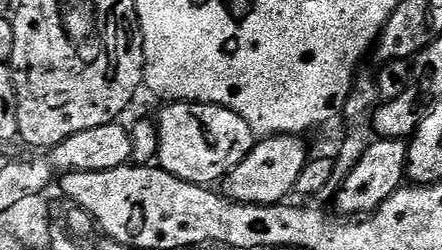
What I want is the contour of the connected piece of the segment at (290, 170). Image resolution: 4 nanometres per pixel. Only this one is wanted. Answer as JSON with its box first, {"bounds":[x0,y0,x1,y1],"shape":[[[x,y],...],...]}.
{"bounds":[224,135,307,205],"shape":[[[278,135],[258,140],[248,155],[235,168],[228,170],[224,178],[224,196],[232,201],[248,205],[276,205],[284,202],[288,193],[297,188],[299,171],[303,171],[307,160],[305,145],[300,136]]]}

